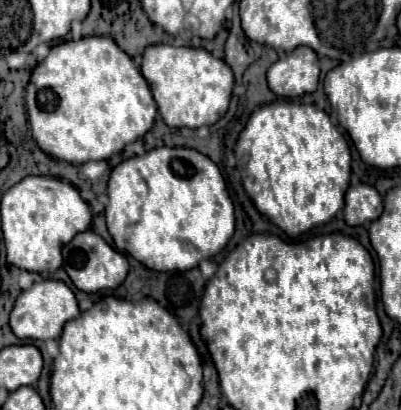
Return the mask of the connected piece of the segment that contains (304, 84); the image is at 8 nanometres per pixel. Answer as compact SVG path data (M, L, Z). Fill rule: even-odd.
M297 47L267 71L269 89L279 97L301 97L313 93L319 83L319 61L313 49Z

